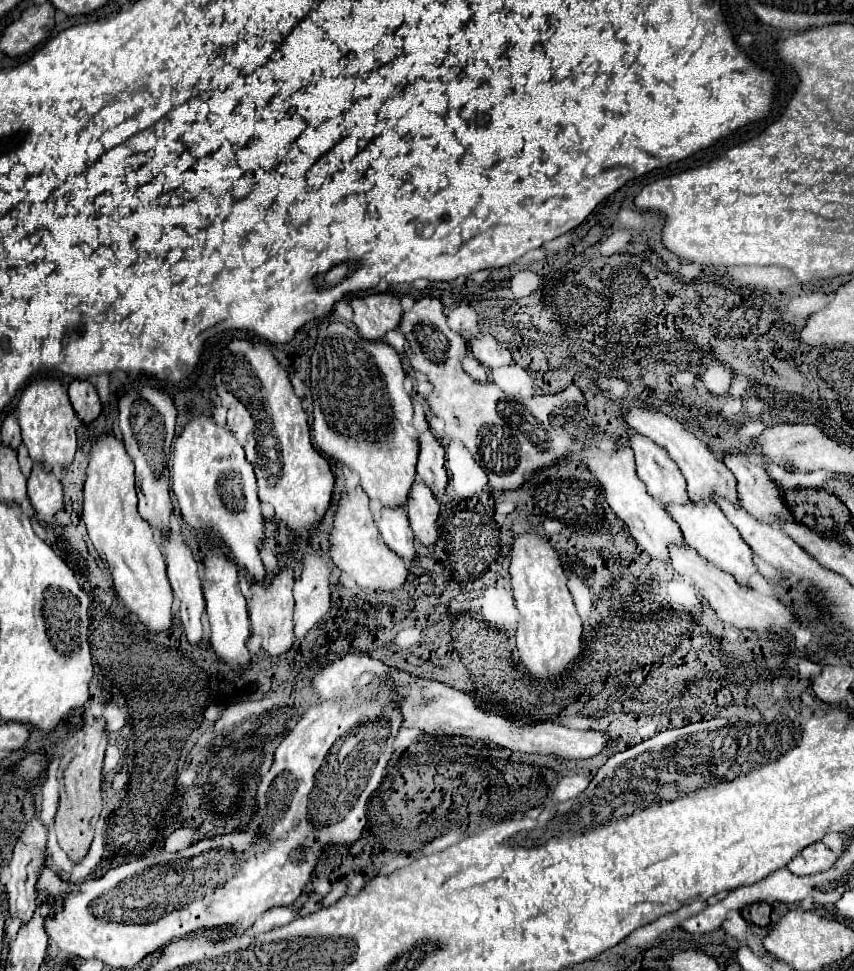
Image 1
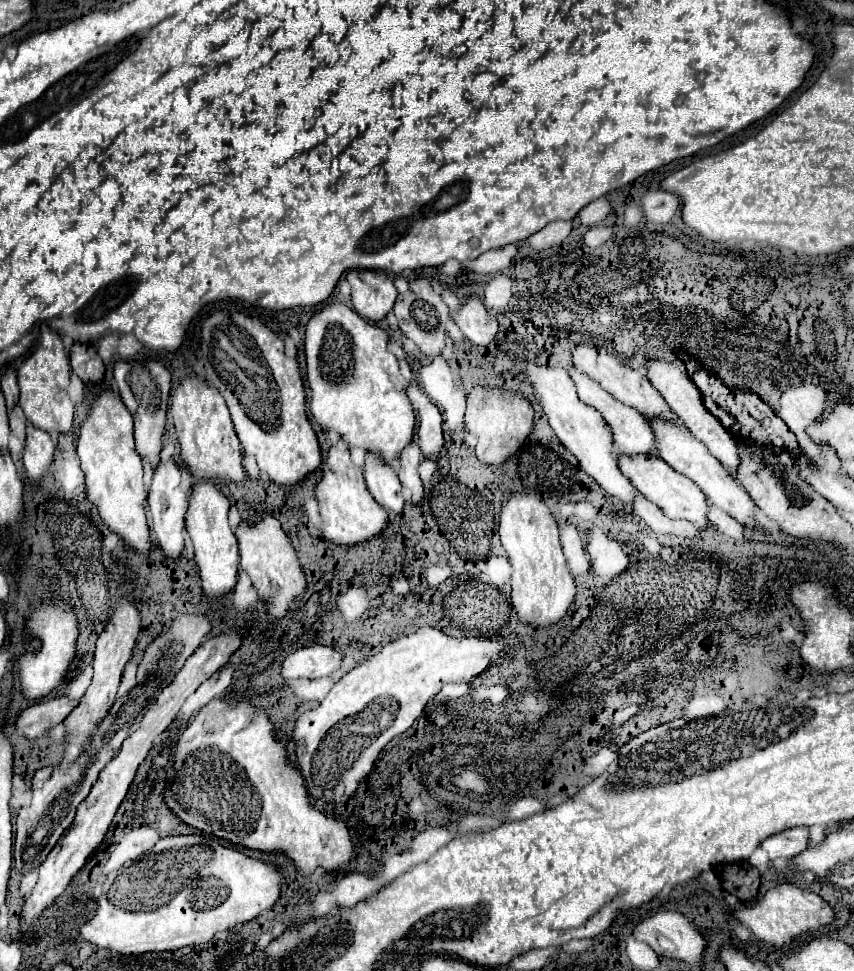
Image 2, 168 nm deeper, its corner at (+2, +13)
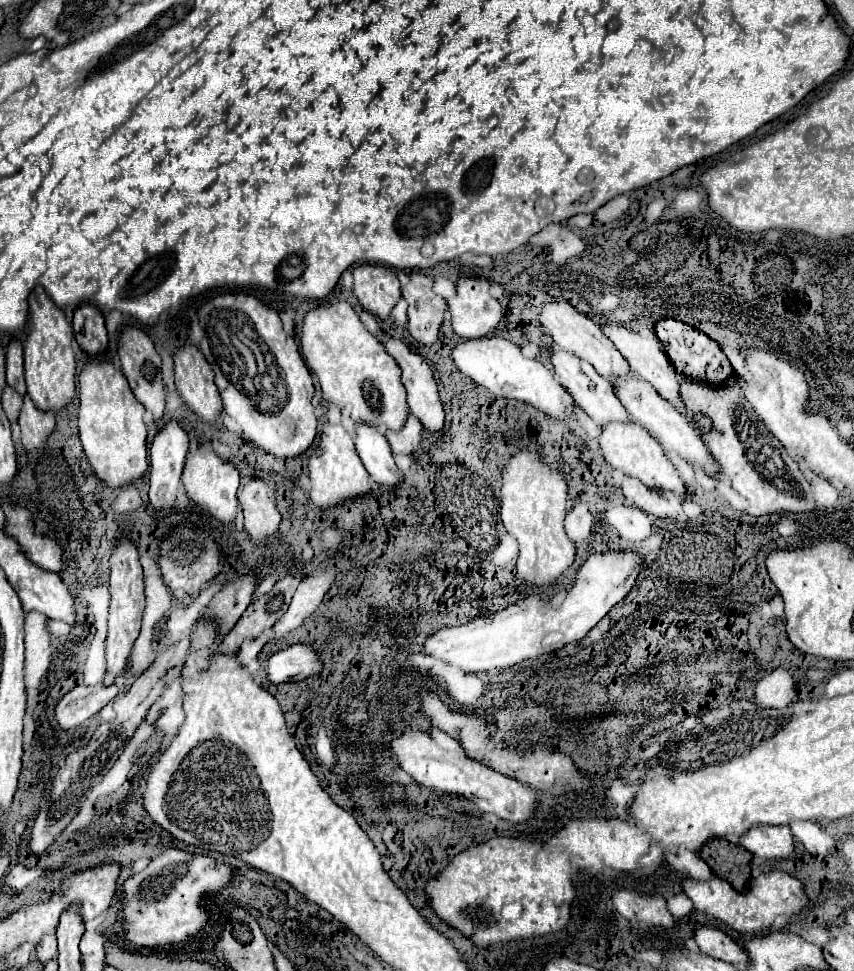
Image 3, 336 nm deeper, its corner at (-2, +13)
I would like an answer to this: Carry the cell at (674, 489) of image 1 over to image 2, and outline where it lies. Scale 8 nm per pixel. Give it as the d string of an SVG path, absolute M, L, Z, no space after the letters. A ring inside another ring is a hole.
M570 368L570 376L578 388L578 396L580 400L584 400L586 404L594 406L602 416L604 420L608 420L608 426L612 428L612 432L616 434L616 446L618 446L618 452L620 454L626 454L626 456L638 456L638 454L648 454L648 456L658 456L658 448L656 448L656 436L652 432L652 426L650 422L640 416L634 408L628 408L624 404L620 404L618 400L614 400L608 392L604 392L592 378L588 378L584 372L576 370L576 368Z

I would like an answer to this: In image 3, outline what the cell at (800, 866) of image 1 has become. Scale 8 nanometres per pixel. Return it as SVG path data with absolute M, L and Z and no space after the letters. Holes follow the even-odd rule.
M752 826L740 836L740 846L760 858L788 858L794 852L794 838L788 826Z

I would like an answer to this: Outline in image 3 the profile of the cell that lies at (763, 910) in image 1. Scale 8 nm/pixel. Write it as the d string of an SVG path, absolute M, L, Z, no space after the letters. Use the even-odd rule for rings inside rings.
M714 838L700 848L698 856L710 866L716 876L728 880L736 890L746 888L752 860L752 854L748 850L740 848L738 844L730 844L728 840Z

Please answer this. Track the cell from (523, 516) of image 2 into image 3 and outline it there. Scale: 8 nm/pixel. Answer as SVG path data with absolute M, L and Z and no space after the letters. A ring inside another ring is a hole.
M524 446L502 470L500 516L506 530L518 540L518 574L526 582L546 588L560 582L562 574L574 562L574 544L564 532L568 484L558 466L544 460L540 446Z

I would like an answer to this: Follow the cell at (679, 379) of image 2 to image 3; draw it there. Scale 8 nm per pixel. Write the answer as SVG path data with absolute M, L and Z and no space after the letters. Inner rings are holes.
M604 324L600 326L602 332L612 340L612 344L620 350L620 354L626 358L630 370L634 374L638 374L640 378L648 380L656 392L666 398L668 402L672 402L676 406L678 412L684 414L684 404L680 404L680 392L678 392L678 384L676 384L676 370L672 366L672 362L668 360L666 352L662 350L662 344L656 340L656 334L652 330L648 330L648 324L642 324L638 328L626 328L626 326L612 326L612 324Z

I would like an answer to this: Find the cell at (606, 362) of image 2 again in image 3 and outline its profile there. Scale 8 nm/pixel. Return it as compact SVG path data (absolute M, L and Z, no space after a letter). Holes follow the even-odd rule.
M560 300L560 302L546 304L540 312L540 324L546 328L546 332L552 336L552 340L558 348L568 350L568 352L576 354L578 358L590 362L600 376L610 378L610 380L614 380L616 376L632 376L632 372L624 364L624 358L620 356L620 352L616 352L616 348L612 348L612 342L600 332L600 328L588 316L578 312L570 302Z

